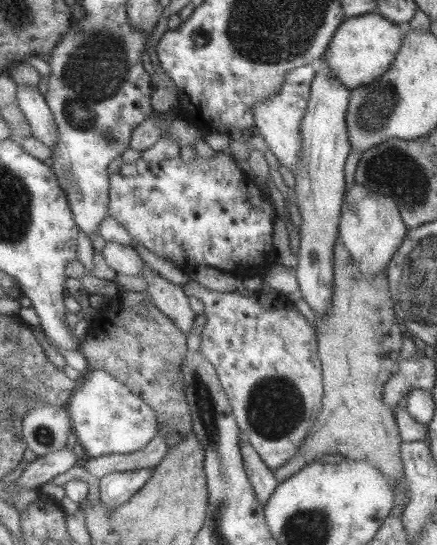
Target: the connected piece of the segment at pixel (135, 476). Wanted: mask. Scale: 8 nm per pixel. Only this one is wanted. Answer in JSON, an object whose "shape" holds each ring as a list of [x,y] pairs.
{"shape":[[[155,467],[135,471],[113,472],[100,479],[100,500],[106,508],[114,508],[126,501],[147,483]]]}

